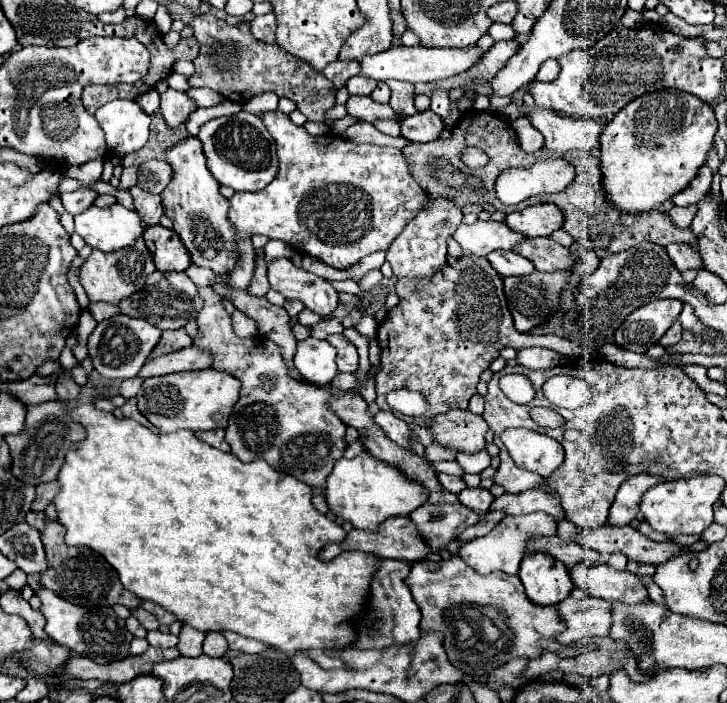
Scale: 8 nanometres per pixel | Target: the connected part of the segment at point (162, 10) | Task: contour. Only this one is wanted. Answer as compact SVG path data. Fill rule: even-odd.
M159 6L159 10L157 10L157 14L155 14L153 22L155 22L155 26L159 26L159 32L161 32L161 34L167 34L167 32L171 30L173 18L171 18L171 14L169 14L167 6Z

